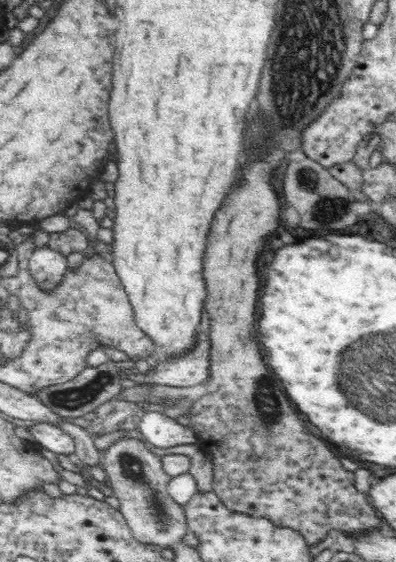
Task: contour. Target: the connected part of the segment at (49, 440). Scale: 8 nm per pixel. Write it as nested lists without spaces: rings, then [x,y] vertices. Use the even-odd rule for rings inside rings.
[[[36,423],[28,427],[33,440],[47,451],[58,455],[75,454],[77,446],[74,440],[54,425],[48,423]]]

